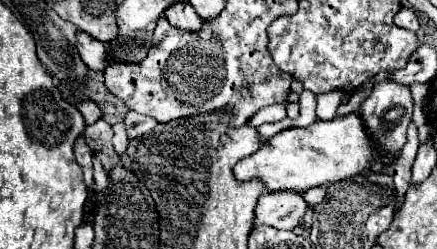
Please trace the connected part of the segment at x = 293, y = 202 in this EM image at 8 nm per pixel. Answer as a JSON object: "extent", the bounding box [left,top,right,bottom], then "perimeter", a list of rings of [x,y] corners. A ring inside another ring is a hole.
{"extent":[255,193,307,229],"perimeter":[[[265,193],[259,197],[255,207],[255,227],[269,225],[275,229],[295,229],[297,221],[305,215],[305,209],[307,203],[303,201],[301,193]]]}

